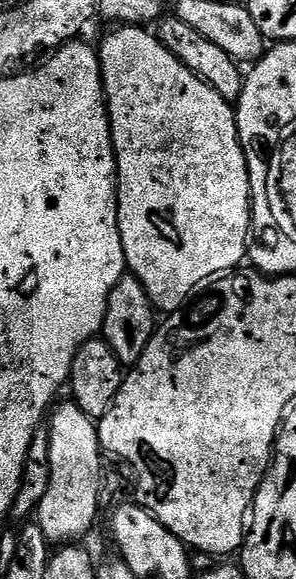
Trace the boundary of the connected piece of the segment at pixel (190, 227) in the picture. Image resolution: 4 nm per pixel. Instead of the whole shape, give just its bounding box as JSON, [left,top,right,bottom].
[99,24,251,312]

